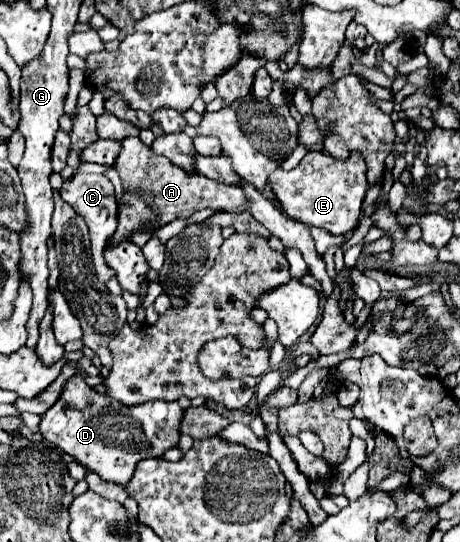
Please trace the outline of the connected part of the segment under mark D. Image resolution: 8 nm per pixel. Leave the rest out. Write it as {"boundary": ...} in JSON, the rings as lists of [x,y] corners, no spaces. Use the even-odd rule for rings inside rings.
{"boundary":[[[75,374],[67,380],[59,400],[41,416],[39,432],[49,442],[71,454],[91,472],[107,482],[125,484],[133,476],[135,464],[145,458],[159,458],[165,450],[175,448],[179,440],[181,406],[177,402],[145,402],[145,406],[121,406],[97,394],[85,380]]]}

